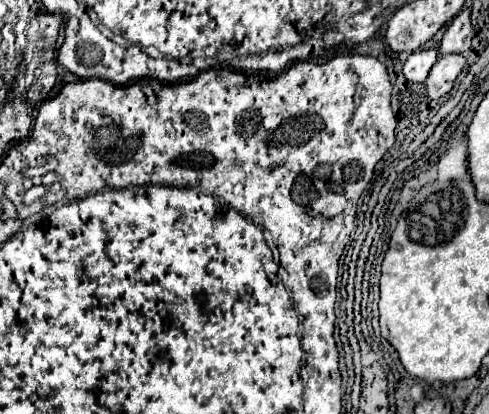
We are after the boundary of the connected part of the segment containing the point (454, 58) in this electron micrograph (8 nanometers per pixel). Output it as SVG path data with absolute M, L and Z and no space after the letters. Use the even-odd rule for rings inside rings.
M445 54L439 56L437 64L431 68L425 86L429 98L443 98L451 92L455 78L461 74L461 70L467 66L467 58L463 54Z

